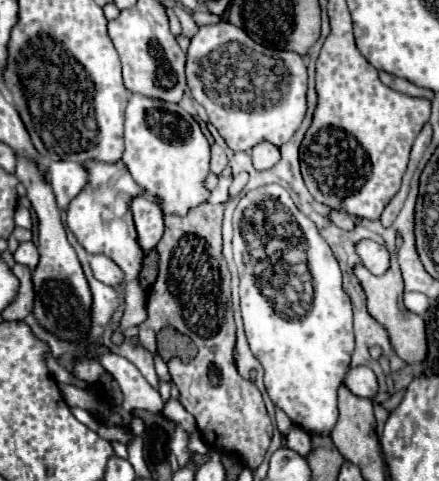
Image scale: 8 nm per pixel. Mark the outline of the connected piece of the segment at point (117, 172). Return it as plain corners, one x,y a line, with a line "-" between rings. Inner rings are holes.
90,160
88,164
84,164
84,168
88,172
88,184
70,202
67,210
66,226
76,236
76,240
80,242
80,246
88,254
104,254
104,256
108,256
126,274
126,280
122,284
126,288
126,308
124,308
124,316
120,320
120,326
118,326
118,330
111,339
114,344
119,345
125,339
123,331
126,328
130,328
130,326
142,324
144,318
146,318
144,290
136,284
136,276
140,272
140,264
142,264
144,252
138,246
136,228
134,228
134,222
132,222
132,212
130,212
132,198
146,196
146,194
144,194
144,190
140,190
140,186
128,174
128,168
124,166
122,160
114,162
114,164

